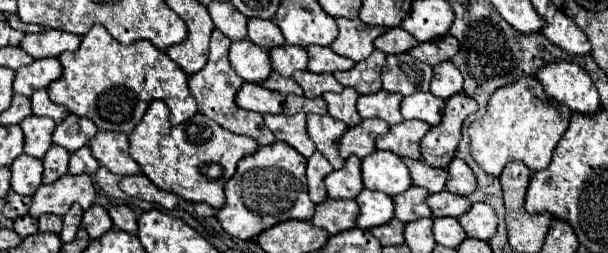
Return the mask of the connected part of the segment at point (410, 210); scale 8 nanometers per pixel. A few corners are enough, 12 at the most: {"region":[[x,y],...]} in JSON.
{"region":[[417,185],[393,197],[395,217],[411,223],[433,217],[429,191]]}

